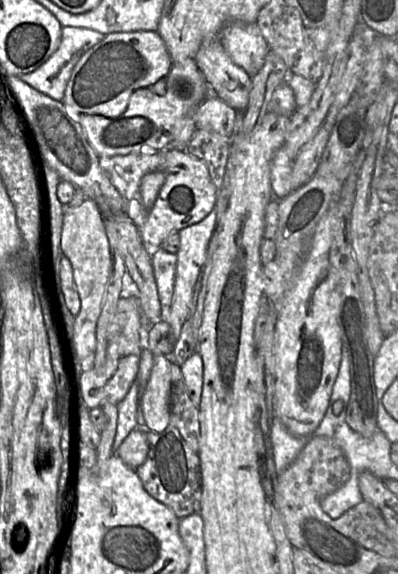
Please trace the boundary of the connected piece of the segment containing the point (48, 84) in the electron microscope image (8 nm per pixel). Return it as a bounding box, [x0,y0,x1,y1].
[17,27,105,101]

